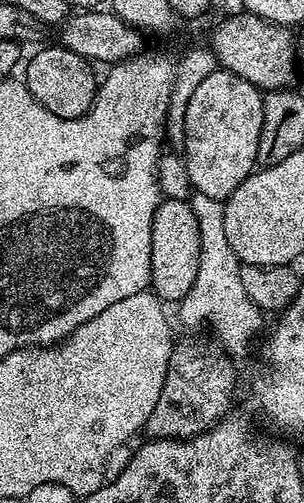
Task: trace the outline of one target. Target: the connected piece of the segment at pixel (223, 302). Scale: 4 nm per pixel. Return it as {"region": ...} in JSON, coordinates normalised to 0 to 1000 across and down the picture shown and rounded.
{"region":[[[645,382],[622,398],[658,453],[661,505],[648,551],[625,573],[625,584],[609,586],[586,604],[589,630],[622,650],[694,650],[711,664],[701,664],[711,676],[734,686],[750,704],[799,706],[865,642],[865,618],[832,602],[806,579],[789,543],[796,519],[766,499],[766,491],[753,491],[740,465],[737,402]]]}

